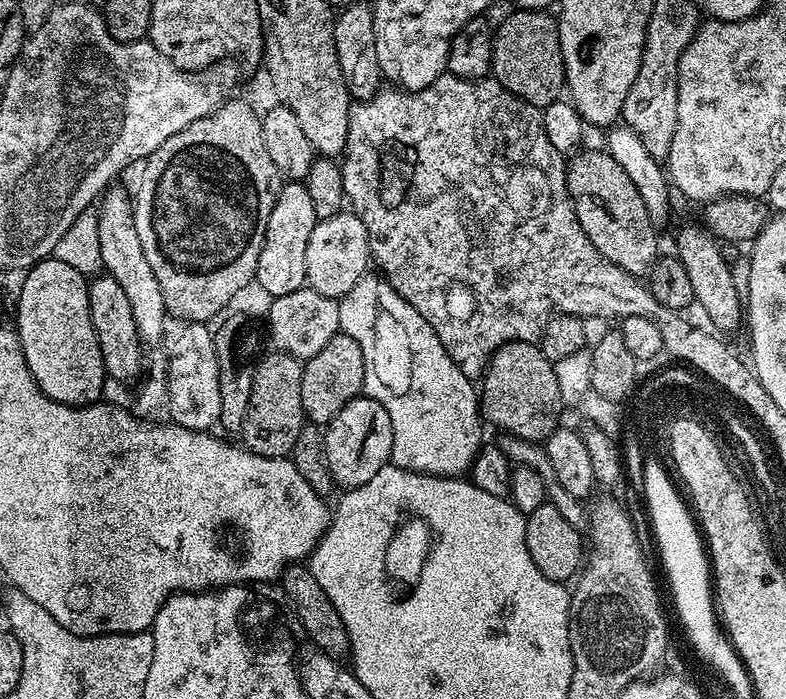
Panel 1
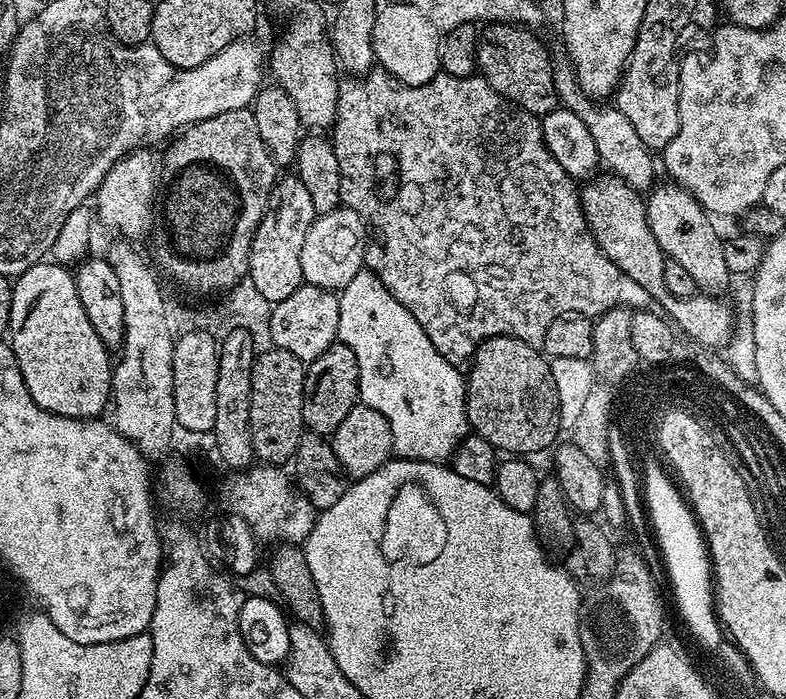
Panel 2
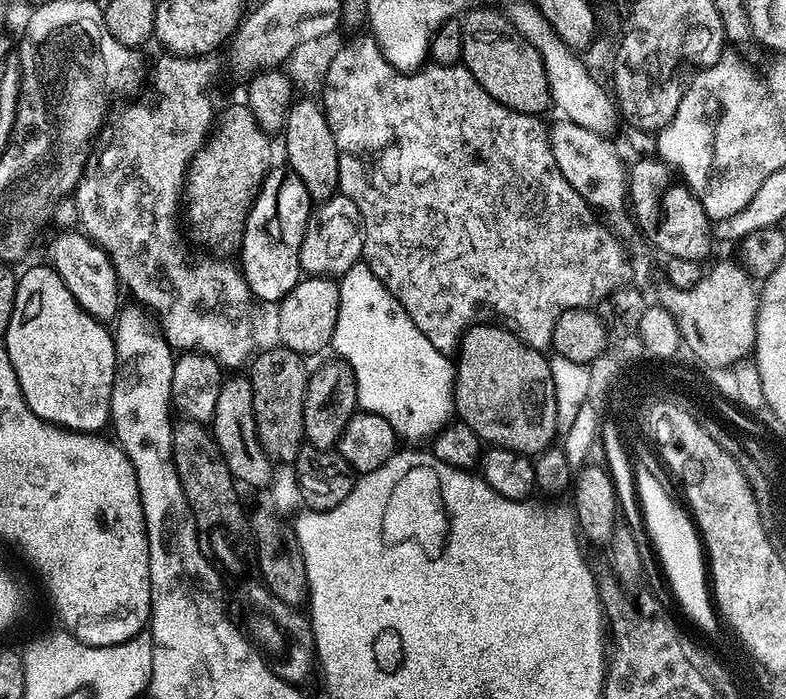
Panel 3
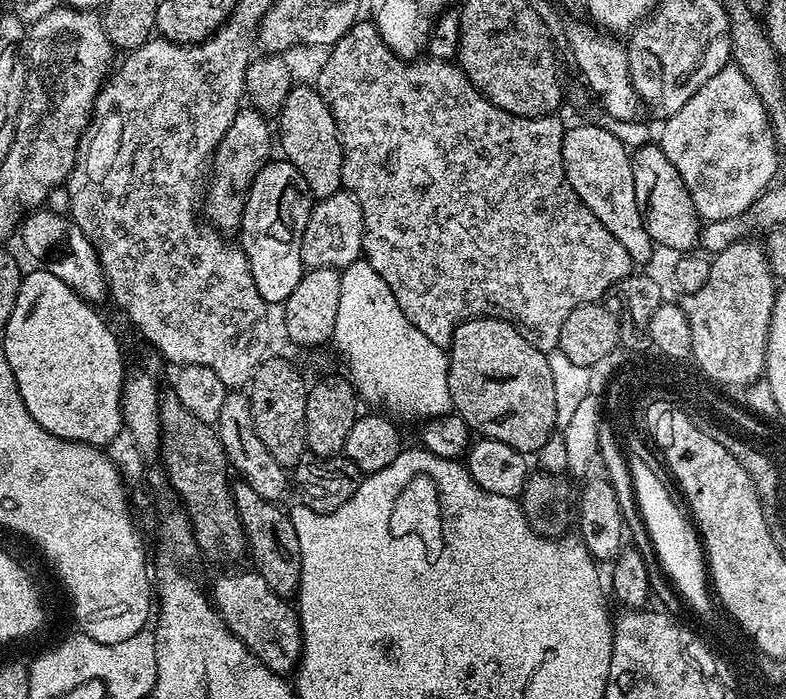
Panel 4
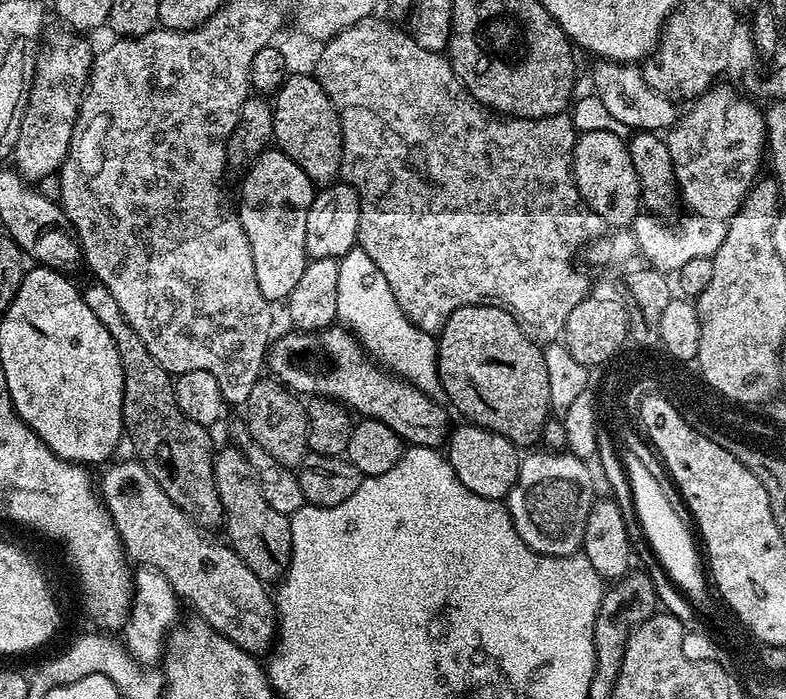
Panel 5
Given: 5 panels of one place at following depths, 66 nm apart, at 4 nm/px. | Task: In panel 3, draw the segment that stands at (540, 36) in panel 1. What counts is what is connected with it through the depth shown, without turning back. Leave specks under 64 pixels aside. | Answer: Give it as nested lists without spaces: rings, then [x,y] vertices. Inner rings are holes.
[[[472,10],[463,17],[463,67],[468,68],[470,74],[474,74],[474,78],[482,86],[482,90],[486,90],[486,94],[490,94],[490,98],[502,102],[502,106],[506,106],[510,110],[525,112],[531,116],[540,116],[544,114],[544,111],[550,108],[552,104],[552,95],[550,94],[550,86],[546,78],[546,66],[542,62],[538,50],[534,50],[534,46],[531,42],[523,40],[523,38],[513,30],[507,15],[500,13],[499,16],[496,12],[484,11],[485,10]]]

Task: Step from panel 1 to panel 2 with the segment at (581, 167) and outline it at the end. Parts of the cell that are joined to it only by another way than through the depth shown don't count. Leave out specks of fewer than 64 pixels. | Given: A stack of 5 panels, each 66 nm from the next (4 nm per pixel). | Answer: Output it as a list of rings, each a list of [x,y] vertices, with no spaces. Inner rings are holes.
[[[597,175],[584,184],[589,183],[585,188],[583,185],[579,189],[580,205],[588,228],[592,231],[592,237],[598,242],[606,256],[614,262],[614,266],[622,270],[622,274],[634,278],[634,282],[638,282],[638,286],[642,286],[642,290],[646,290],[646,294],[650,294],[657,305],[661,304],[659,307],[666,313],[667,319],[681,333],[684,331],[690,339],[700,343],[697,345],[704,348],[720,344],[721,340],[724,340],[733,330],[733,309],[727,303],[724,305],[720,298],[712,294],[697,294],[687,300],[678,298],[670,294],[670,290],[666,290],[664,281],[666,257],[650,230],[645,197],[635,188],[631,188],[620,176],[604,175],[608,176]]]

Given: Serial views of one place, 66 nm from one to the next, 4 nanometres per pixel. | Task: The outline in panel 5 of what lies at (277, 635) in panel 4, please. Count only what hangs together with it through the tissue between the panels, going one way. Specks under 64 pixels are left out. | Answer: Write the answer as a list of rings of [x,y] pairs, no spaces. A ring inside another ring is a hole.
[[[129,458],[129,460],[122,461],[121,464],[114,465],[113,468],[107,468],[108,467],[105,467],[103,469],[103,471],[105,470],[104,477],[98,480],[98,495],[104,507],[107,508],[110,518],[114,522],[116,533],[120,536],[120,543],[124,546],[127,559],[132,562],[137,560],[137,565],[146,568],[155,568],[157,572],[161,572],[170,582],[170,586],[175,590],[177,597],[179,597],[185,605],[188,603],[189,606],[196,611],[193,613],[195,613],[199,619],[205,620],[218,634],[230,638],[230,642],[234,642],[244,652],[260,654],[260,651],[262,651],[264,647],[267,649],[269,645],[273,643],[274,637],[276,636],[277,623],[276,606],[270,592],[264,589],[267,588],[265,581],[260,580],[258,574],[254,574],[254,570],[250,570],[250,566],[246,566],[246,562],[242,562],[242,558],[238,558],[238,554],[227,543],[221,542],[221,544],[219,544],[219,542],[212,537],[215,535],[209,534],[205,529],[198,527],[190,518],[186,518],[186,514],[182,514],[182,510],[178,510],[178,506],[174,506],[174,502],[170,502],[170,498],[166,498],[166,490],[162,490],[162,486],[158,486],[158,482],[154,482],[154,478],[150,478],[148,471],[135,459]]]

